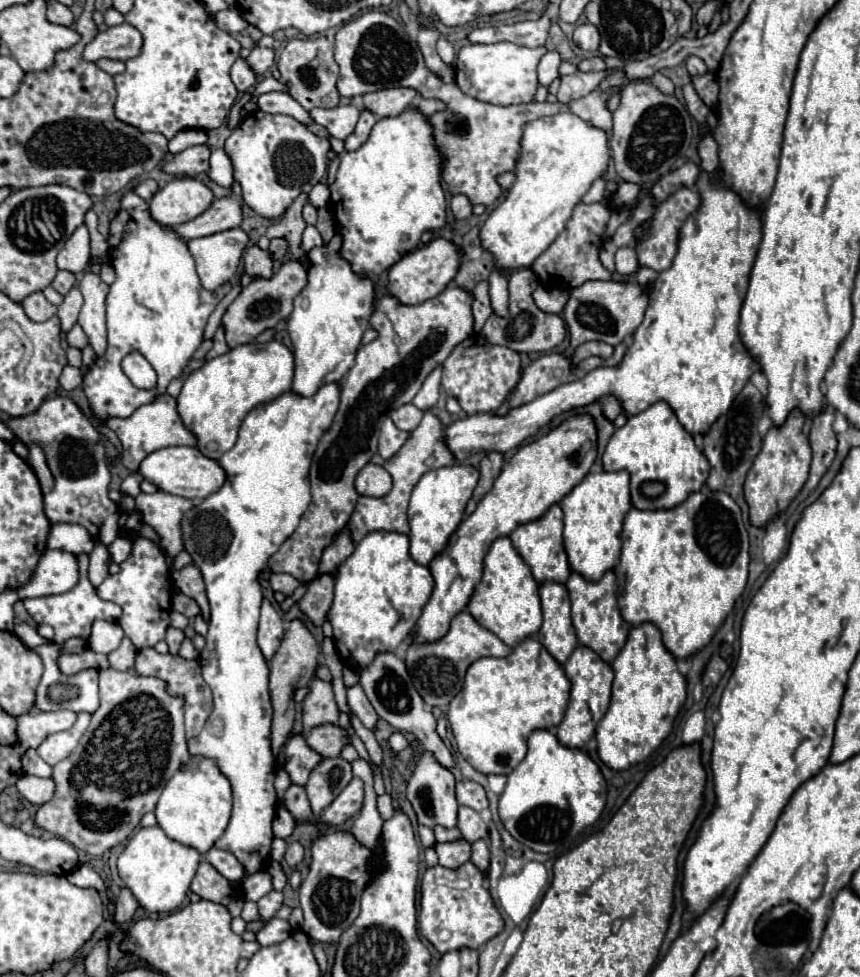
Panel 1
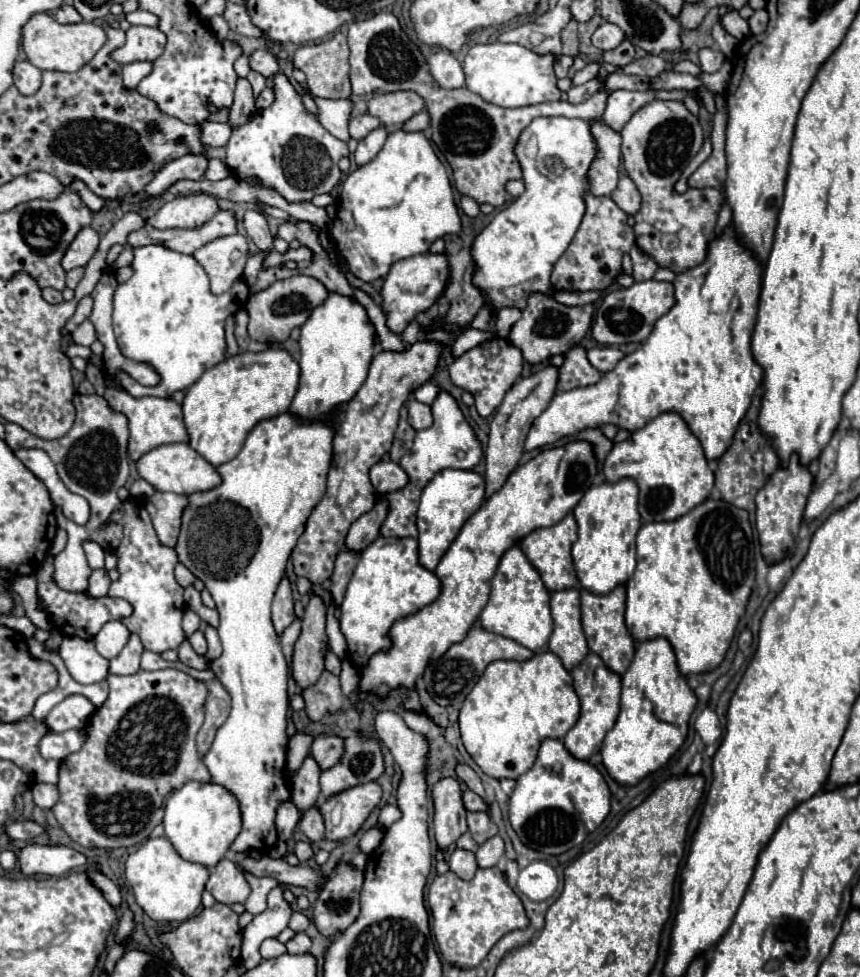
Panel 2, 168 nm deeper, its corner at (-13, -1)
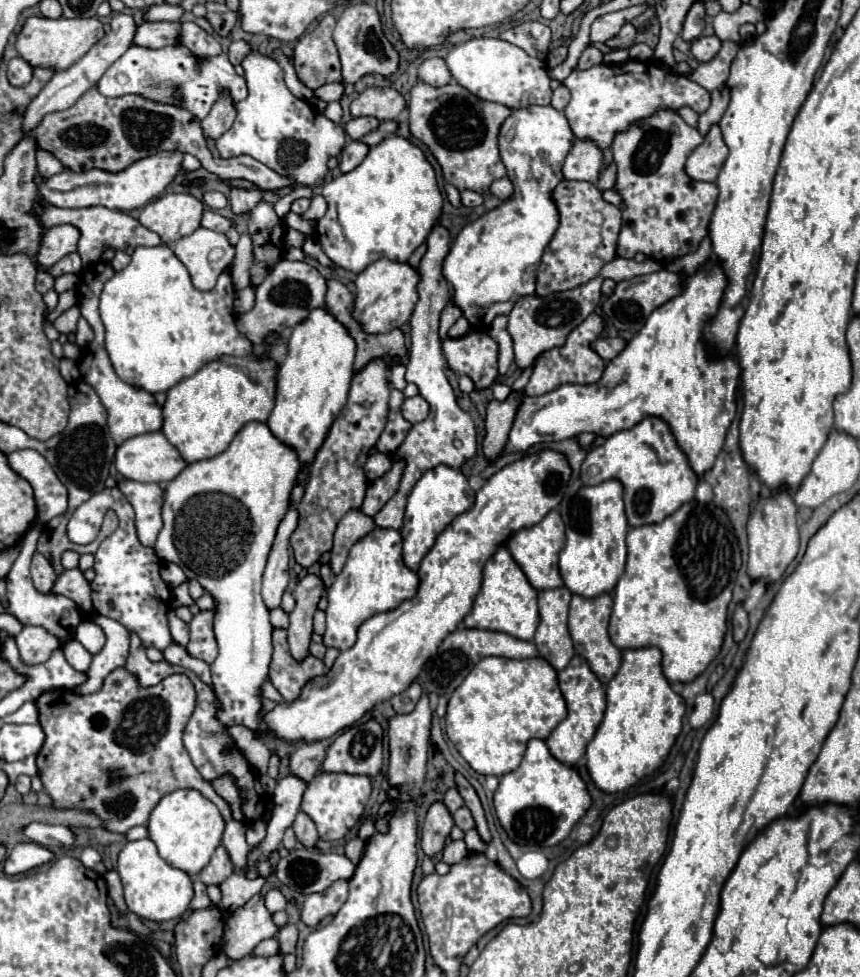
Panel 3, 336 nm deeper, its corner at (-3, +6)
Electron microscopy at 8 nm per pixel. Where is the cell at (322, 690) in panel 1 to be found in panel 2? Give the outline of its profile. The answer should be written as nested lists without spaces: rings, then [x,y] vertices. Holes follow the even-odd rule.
[[[322,672],[318,684],[306,688],[302,696],[306,700],[306,714],[314,722],[320,722],[324,716],[344,710],[344,694],[340,690],[340,680],[330,672]]]

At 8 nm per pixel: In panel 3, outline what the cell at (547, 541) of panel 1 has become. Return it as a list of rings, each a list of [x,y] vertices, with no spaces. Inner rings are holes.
[[[550,511],[540,523],[532,525],[528,529],[520,529],[516,535],[512,535],[506,543],[506,549],[512,553],[514,561],[524,571],[530,585],[538,591],[546,591],[546,589],[556,589],[562,585],[562,577],[560,577],[560,569],[558,569],[558,555],[560,555],[564,543],[566,543],[564,521],[558,511]]]

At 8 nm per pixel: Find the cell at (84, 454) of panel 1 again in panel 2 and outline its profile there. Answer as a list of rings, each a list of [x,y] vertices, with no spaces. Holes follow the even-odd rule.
[[[76,394],[72,402],[76,408],[76,420],[66,436],[56,438],[56,440],[42,440],[42,438],[34,436],[32,432],[24,430],[22,426],[8,422],[6,424],[6,444],[12,450],[18,446],[46,450],[48,456],[52,458],[52,462],[56,464],[58,476],[64,482],[64,486],[70,492],[80,494],[82,498],[88,500],[92,516],[88,520],[88,524],[84,524],[84,526],[74,524],[72,520],[64,518],[62,510],[56,508],[56,520],[58,520],[58,526],[68,532],[68,544],[54,558],[54,576],[52,576],[56,586],[66,592],[86,592],[92,568],[88,566],[86,556],[82,552],[82,542],[94,540],[94,542],[102,544],[104,550],[114,552],[122,540],[122,524],[112,522],[110,516],[122,508],[122,502],[118,498],[118,488],[122,488],[128,480],[128,450],[126,450],[128,420],[126,420],[126,416],[110,410],[106,400],[96,394],[94,396]]]

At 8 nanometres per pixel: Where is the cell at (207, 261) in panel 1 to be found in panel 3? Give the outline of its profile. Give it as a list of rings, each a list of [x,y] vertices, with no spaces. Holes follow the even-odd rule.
[[[204,227],[170,243],[170,249],[184,263],[192,277],[192,285],[198,291],[210,291],[216,285],[218,275],[234,261],[234,247],[228,243],[226,235]]]

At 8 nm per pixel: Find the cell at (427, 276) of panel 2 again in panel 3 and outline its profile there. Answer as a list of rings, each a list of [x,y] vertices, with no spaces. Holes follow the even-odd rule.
[[[386,257],[368,265],[354,281],[354,313],[352,317],[360,323],[364,333],[388,333],[408,323],[414,305],[418,301],[416,281],[420,275],[408,263],[388,261]]]

